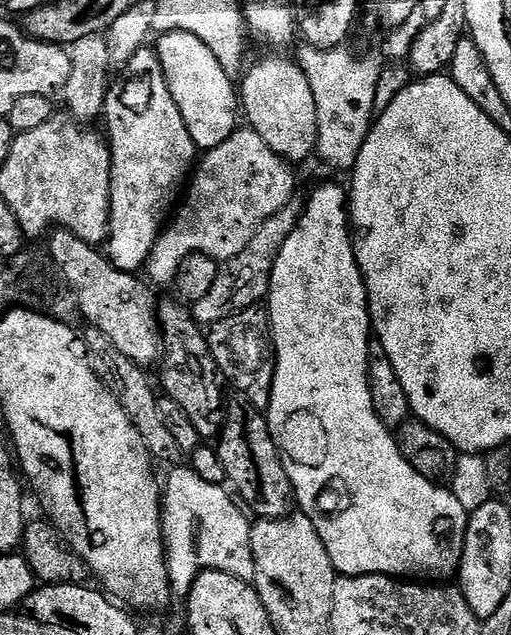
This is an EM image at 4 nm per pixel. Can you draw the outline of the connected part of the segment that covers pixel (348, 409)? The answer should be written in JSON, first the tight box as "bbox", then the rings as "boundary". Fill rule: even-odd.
{"bbox":[265,186,468,580],"boundary":[[[319,186],[311,194],[307,206],[300,213],[299,222],[293,228],[293,232],[289,236],[289,240],[285,240],[285,244],[281,248],[281,252],[277,256],[277,260],[273,264],[273,272],[271,273],[271,292],[269,295],[269,317],[271,319],[271,336],[275,347],[275,375],[273,376],[273,388],[271,389],[271,403],[267,405],[265,417],[269,424],[269,432],[273,436],[273,444],[279,449],[281,460],[285,464],[285,472],[291,481],[291,489],[293,491],[294,501],[297,503],[298,509],[313,524],[313,528],[317,532],[317,536],[321,536],[321,540],[325,544],[325,548],[329,552],[329,560],[335,565],[336,571],[343,576],[354,576],[357,574],[385,574],[394,576],[400,580],[406,579],[407,574],[420,574],[423,580],[451,580],[458,575],[459,565],[461,564],[461,556],[463,555],[463,545],[465,544],[465,536],[467,535],[468,513],[465,508],[461,508],[461,503],[457,501],[457,496],[453,496],[450,489],[446,485],[436,484],[425,480],[425,476],[421,476],[421,472],[417,472],[413,468],[413,464],[409,464],[409,460],[405,460],[405,456],[399,450],[399,444],[396,435],[388,430],[385,424],[381,424],[381,420],[377,416],[377,412],[371,403],[371,389],[369,388],[369,376],[367,375],[367,367],[371,361],[371,344],[373,341],[373,331],[371,328],[371,313],[367,310],[367,289],[363,283],[361,276],[361,268],[355,259],[355,248],[353,245],[353,234],[349,229],[349,194],[346,189],[343,190],[339,186]]]}

